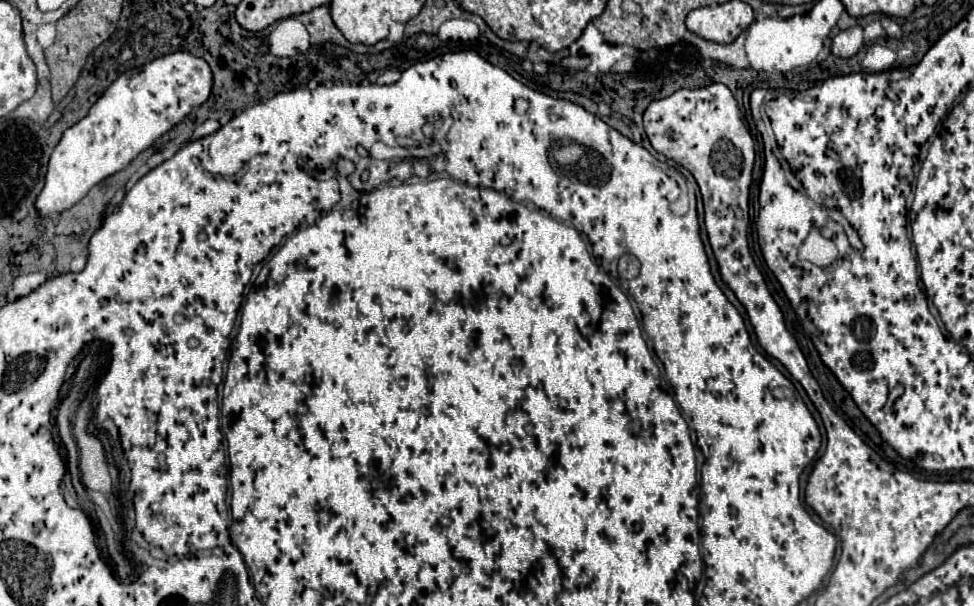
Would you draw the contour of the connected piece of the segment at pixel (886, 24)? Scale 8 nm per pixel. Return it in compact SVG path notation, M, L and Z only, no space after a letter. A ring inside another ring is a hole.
M883 17L883 19L881 19L881 25L883 25L883 29L887 31L887 35L889 35L889 37L895 37L895 39L901 39L901 37L903 37L901 27L899 27L899 25L897 25L893 19Z

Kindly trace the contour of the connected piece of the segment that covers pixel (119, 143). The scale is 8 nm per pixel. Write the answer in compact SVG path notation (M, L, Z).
M183 51L149 61L147 65L141 67L141 71L123 73L117 81L113 81L113 85L105 91L105 95L89 109L89 115L63 133L59 145L53 149L49 171L45 175L45 187L37 197L39 213L41 215L61 213L71 205L75 205L77 201L81 201L93 185L127 167L141 151L151 147L157 137L161 137L171 127L175 127L181 119L185 119L193 107L203 105L211 95L211 87L213 87L213 75L209 65L203 59Z

